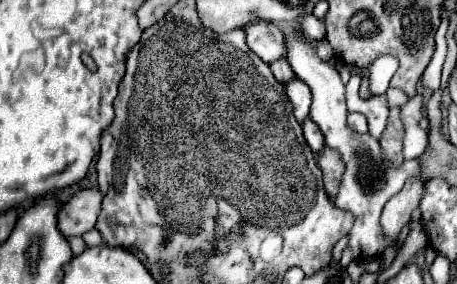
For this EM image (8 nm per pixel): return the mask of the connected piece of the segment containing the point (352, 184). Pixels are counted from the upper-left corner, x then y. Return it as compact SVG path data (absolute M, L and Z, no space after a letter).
M296 25L288 35L286 35L286 59L292 65L292 71L296 77L304 79L306 85L312 89L312 107L310 107L310 117L318 123L322 129L322 135L326 139L326 145L336 149L346 165L346 171L340 181L338 195L334 203L340 209L346 209L354 213L356 221L354 227L348 233L348 249L352 251L352 257L356 261L364 261L370 257L378 257L390 241L386 241L380 225L380 213L390 197L394 197L406 183L406 179L412 173L418 173L418 161L404 161L400 167L388 167L388 181L384 185L384 165L382 165L382 149L380 141L372 137L370 133L356 133L346 125L346 99L344 99L344 83L336 67L328 61L322 61L316 55L316 41L310 41L302 35L300 27Z

